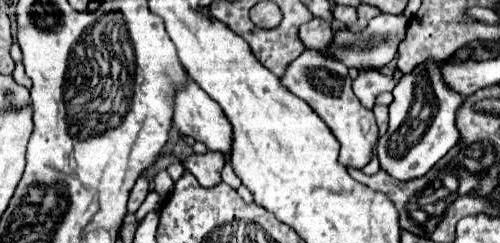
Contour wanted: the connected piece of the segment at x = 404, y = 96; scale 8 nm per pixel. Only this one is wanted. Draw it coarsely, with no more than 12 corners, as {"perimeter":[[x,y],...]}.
{"perimeter":[[439,62],[395,86],[379,166],[421,178],[459,142]]}

